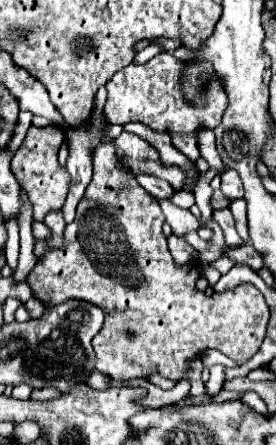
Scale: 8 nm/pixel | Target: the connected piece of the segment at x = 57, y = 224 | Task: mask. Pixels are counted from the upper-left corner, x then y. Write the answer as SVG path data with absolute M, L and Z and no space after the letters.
M60 210L48 212L46 218L44 218L44 224L46 224L48 230L52 232L50 238L46 240L46 244L48 244L48 246L54 246L54 248L60 246L60 244L62 244L62 242L60 242L60 240L62 240L62 232L64 232L64 226L66 226L64 220L62 220L62 212L60 212Z

